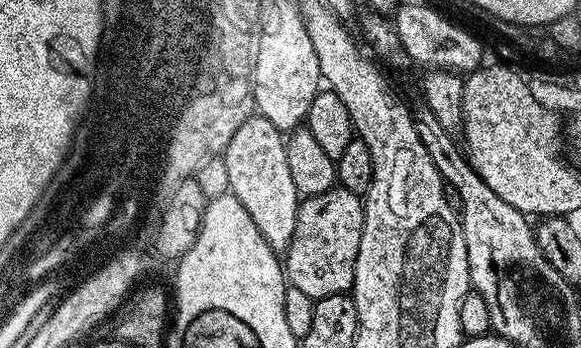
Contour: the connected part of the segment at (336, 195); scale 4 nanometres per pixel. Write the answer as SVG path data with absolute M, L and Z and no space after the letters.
M336 185L325 193L317 193L317 197L303 199L299 204L299 212L295 218L295 228L291 230L291 243L285 252L285 279L290 286L301 289L309 298L318 300L329 297L331 294L347 293L355 286L355 262L357 261L357 249L361 245L361 233L363 232L363 199L360 196L349 193L349 189Z

